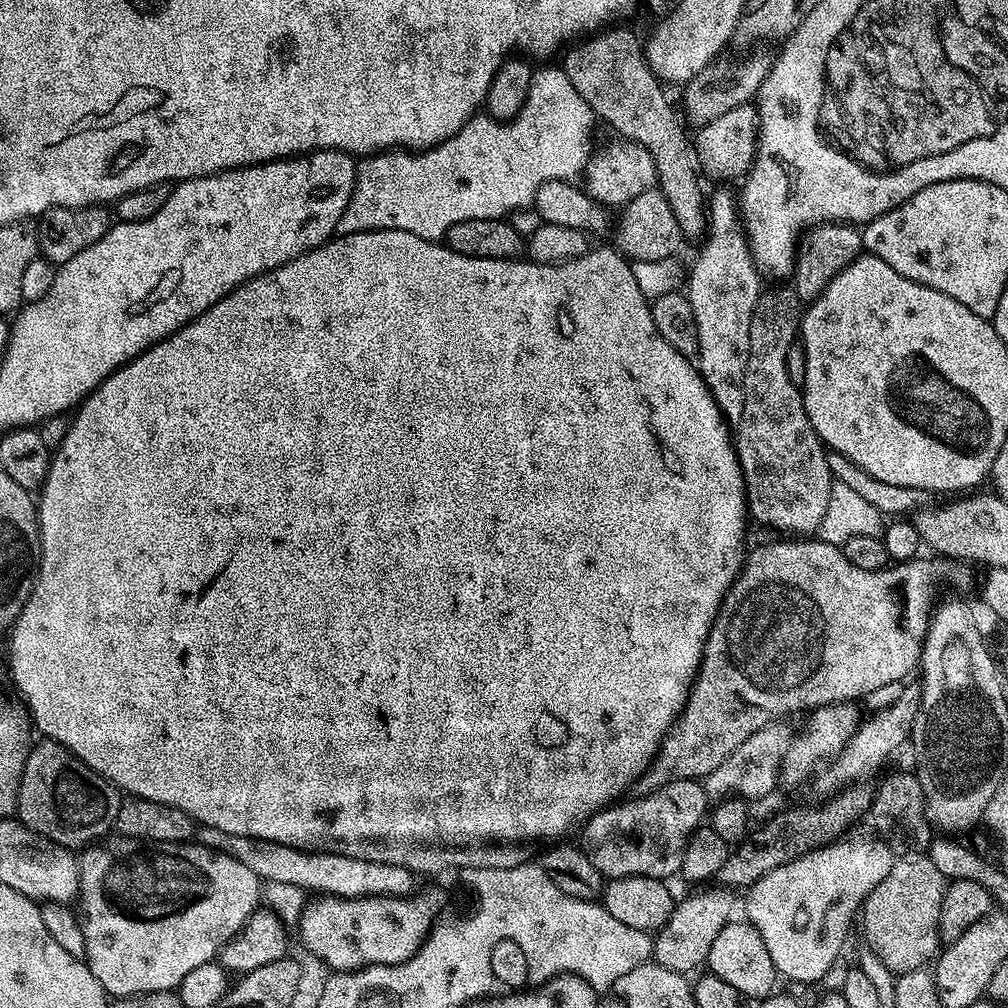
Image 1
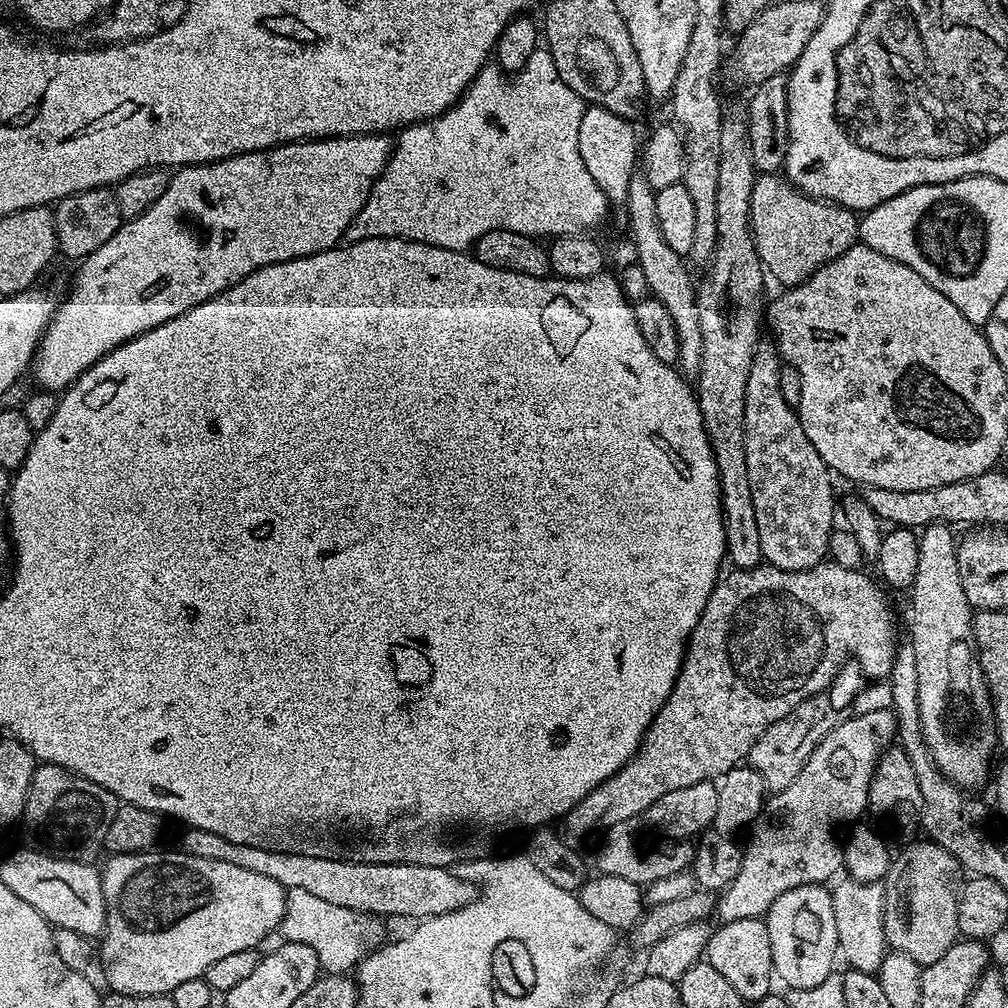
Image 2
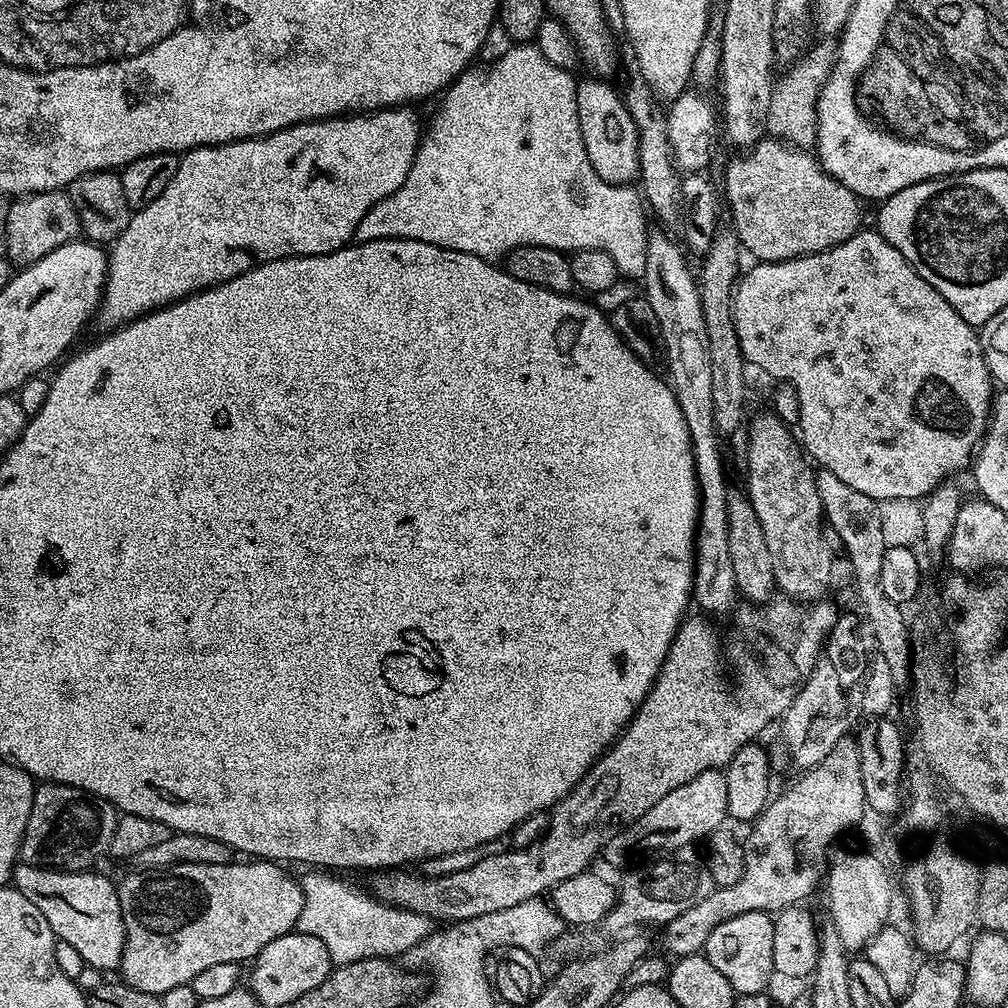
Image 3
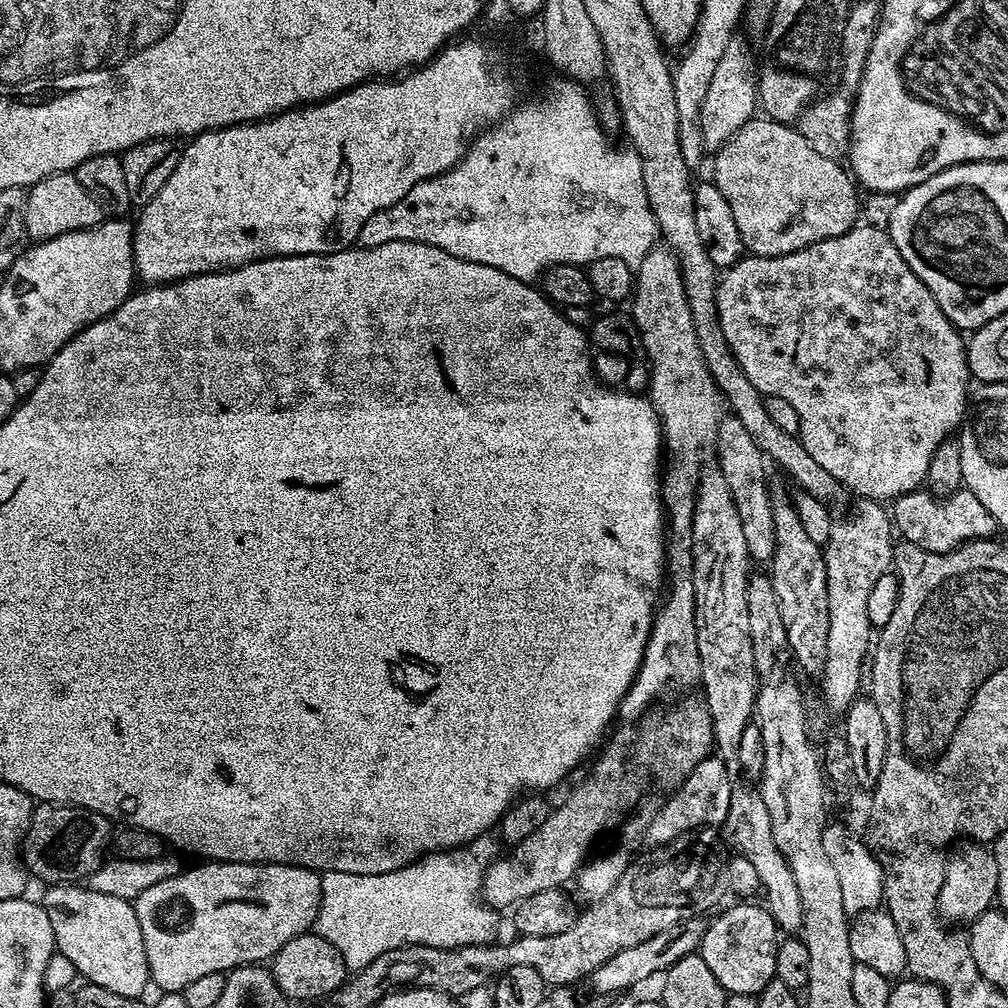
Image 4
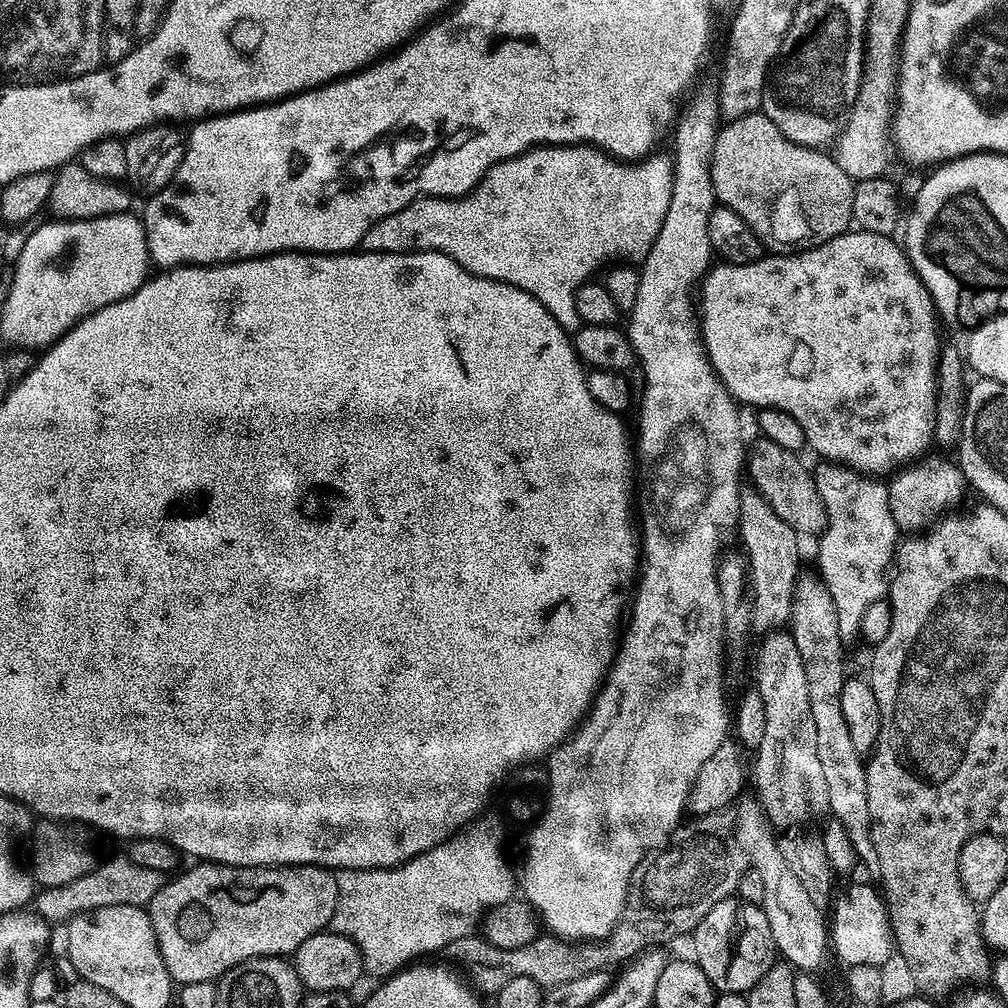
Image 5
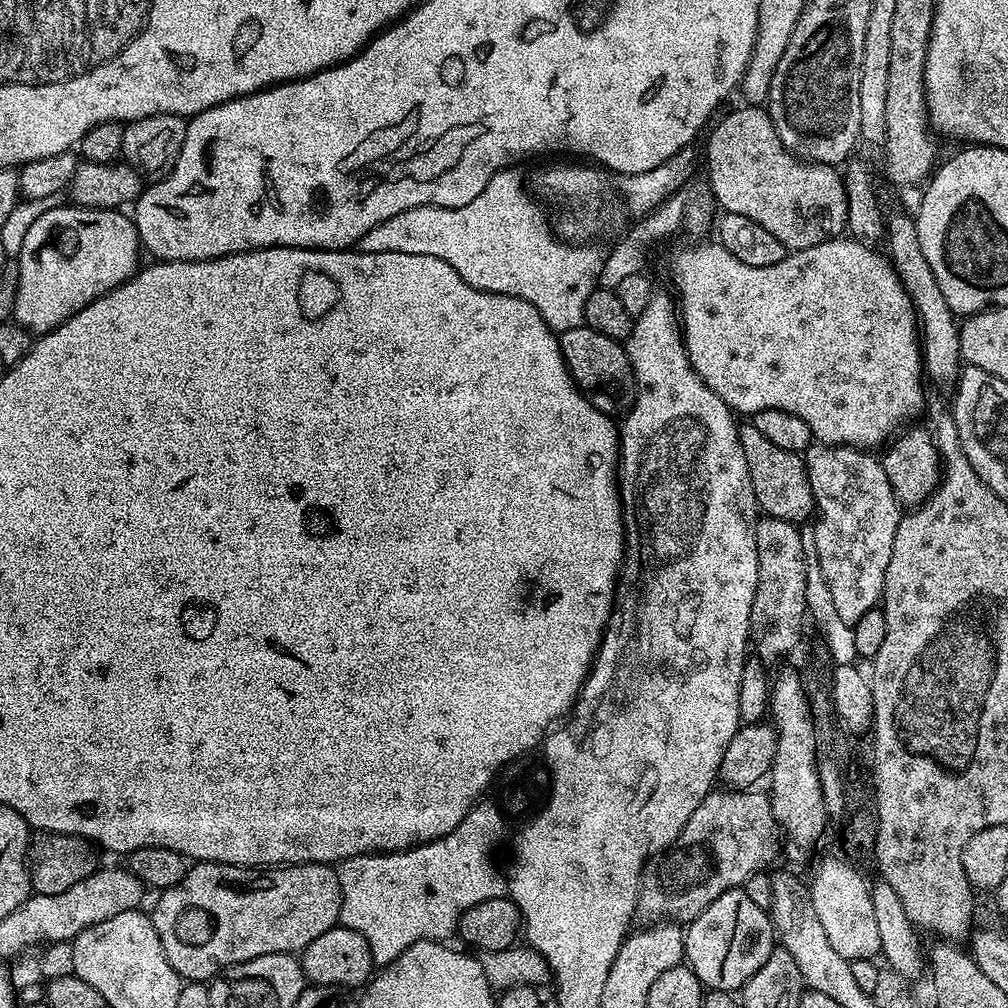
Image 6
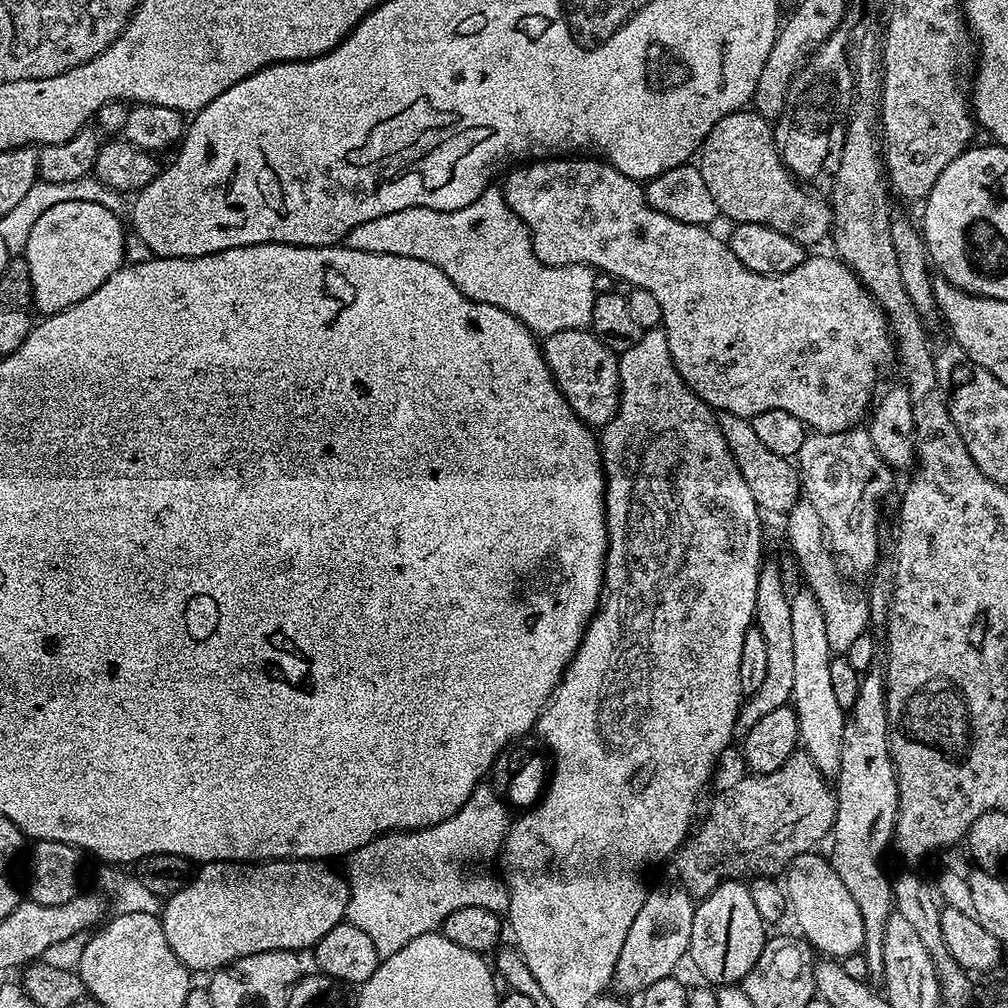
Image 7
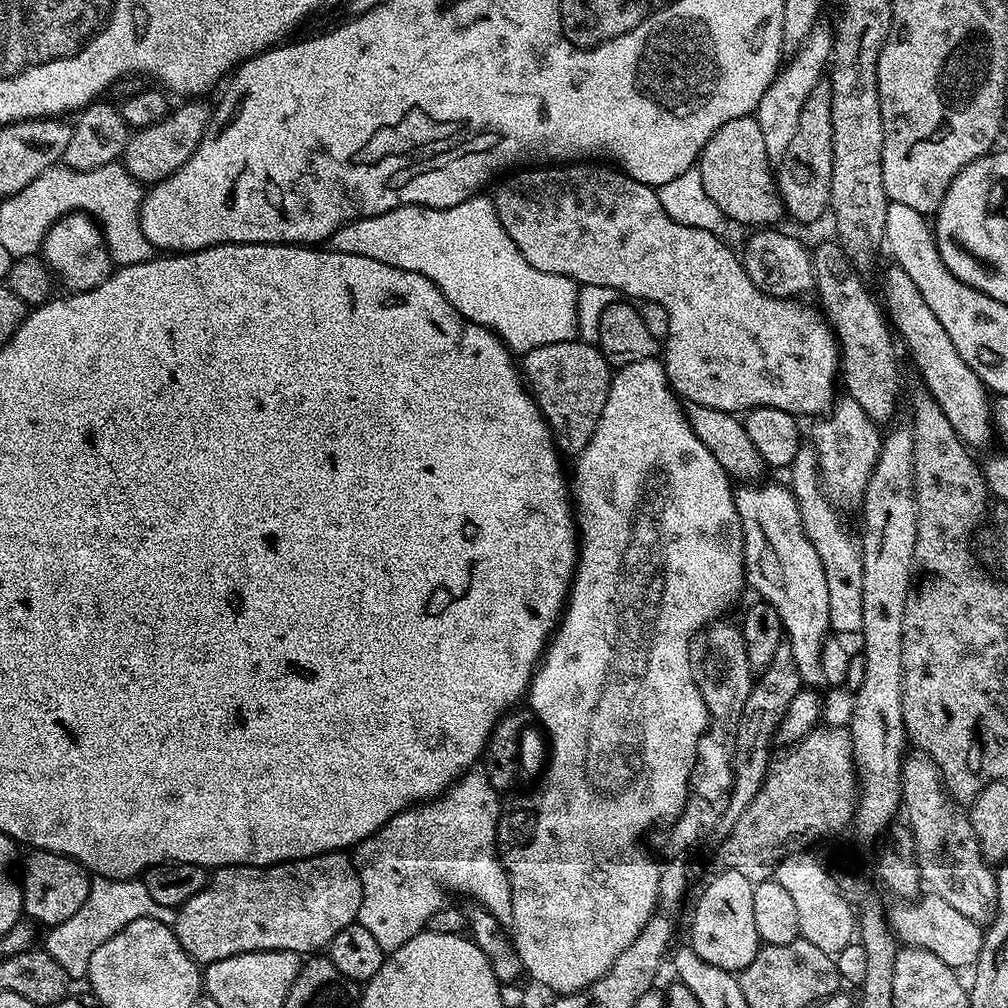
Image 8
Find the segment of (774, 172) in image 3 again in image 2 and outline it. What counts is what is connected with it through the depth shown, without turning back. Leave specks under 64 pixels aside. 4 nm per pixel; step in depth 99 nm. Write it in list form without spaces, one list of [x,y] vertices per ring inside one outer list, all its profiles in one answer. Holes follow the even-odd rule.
[[[757,175],[756,181],[752,184],[750,206],[750,227],[752,240],[756,243],[756,253],[767,275],[784,284],[780,286],[803,284],[820,268],[825,268],[830,261],[849,252],[858,242],[860,221],[857,213],[850,208],[843,208],[840,204],[829,204],[827,200],[805,196],[800,189],[793,188],[783,175]]]

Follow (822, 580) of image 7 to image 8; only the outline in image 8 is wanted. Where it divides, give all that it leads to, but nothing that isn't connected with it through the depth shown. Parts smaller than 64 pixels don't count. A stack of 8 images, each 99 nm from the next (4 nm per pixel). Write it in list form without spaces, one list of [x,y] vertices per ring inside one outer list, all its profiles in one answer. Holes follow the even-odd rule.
[[[802,446],[790,466],[791,472],[790,487],[798,502],[798,514],[802,514],[802,530],[806,530],[806,538],[810,538],[814,550],[818,550],[818,558],[822,558],[822,570],[826,570],[826,590],[830,590],[829,629],[836,634],[844,634],[840,632],[859,633],[862,626],[862,554],[860,553],[860,541],[854,532],[852,536],[851,530],[844,525],[845,517],[840,509],[835,508],[828,501],[828,497],[824,495],[820,482],[820,465],[816,462],[815,448]]]

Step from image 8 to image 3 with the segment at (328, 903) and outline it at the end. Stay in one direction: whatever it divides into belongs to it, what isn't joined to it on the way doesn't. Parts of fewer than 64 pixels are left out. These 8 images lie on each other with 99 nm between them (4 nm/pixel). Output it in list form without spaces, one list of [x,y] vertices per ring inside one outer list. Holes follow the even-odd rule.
[[[256,858],[248,863],[252,864],[231,864],[231,862],[223,864],[175,864],[173,868],[165,868],[159,872],[132,870],[132,873],[124,881],[119,881],[120,908],[124,912],[124,953],[120,959],[118,972],[119,975],[124,975],[121,976],[123,983],[130,985],[131,988],[142,990],[146,994],[161,997],[166,990],[174,990],[174,986],[191,984],[194,974],[202,974],[202,970],[210,970],[210,966],[251,961],[267,944],[274,942],[274,938],[293,931],[304,905],[304,891],[300,888],[299,879],[295,875],[293,877],[287,876],[280,869],[283,867],[276,862]]]

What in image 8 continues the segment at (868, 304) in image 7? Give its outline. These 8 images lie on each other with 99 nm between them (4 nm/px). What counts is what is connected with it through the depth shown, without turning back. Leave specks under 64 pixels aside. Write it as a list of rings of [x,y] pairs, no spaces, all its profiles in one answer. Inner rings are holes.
[[[568,162],[563,166],[532,166],[527,170],[516,170],[507,178],[501,179],[496,188],[494,203],[498,222],[514,238],[514,246],[534,266],[534,270],[542,270],[546,274],[558,274],[576,281],[577,285],[583,286],[606,286],[617,294],[635,298],[637,301],[658,302],[666,306],[666,314],[670,314],[670,330],[662,341],[662,363],[664,375],[668,378],[668,387],[676,393],[677,397],[683,398],[688,404],[701,404],[702,406],[714,406],[714,410],[744,414],[754,408],[777,408],[786,410],[791,416],[803,418],[803,416],[819,417],[831,409],[837,399],[836,384],[838,388],[838,373],[841,371],[840,345],[836,342],[836,336],[828,325],[827,319],[819,311],[816,312],[808,304],[800,304],[796,298],[781,298],[767,296],[764,292],[750,282],[746,274],[741,257],[736,256],[715,236],[715,231],[708,228],[695,228],[689,224],[679,224],[662,210],[659,191],[651,184],[643,184],[634,178],[624,175],[619,168],[609,166],[604,162]]]

